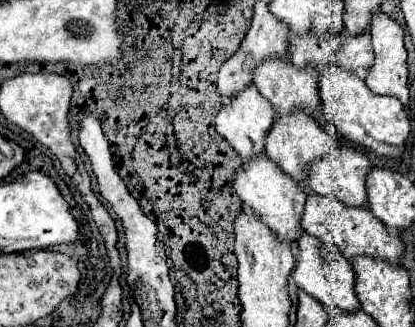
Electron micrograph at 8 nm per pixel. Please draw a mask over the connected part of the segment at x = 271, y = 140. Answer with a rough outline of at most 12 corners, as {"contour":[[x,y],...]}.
{"contour":[[305,114],[277,116],[267,156],[303,190],[303,166],[337,142]]}

